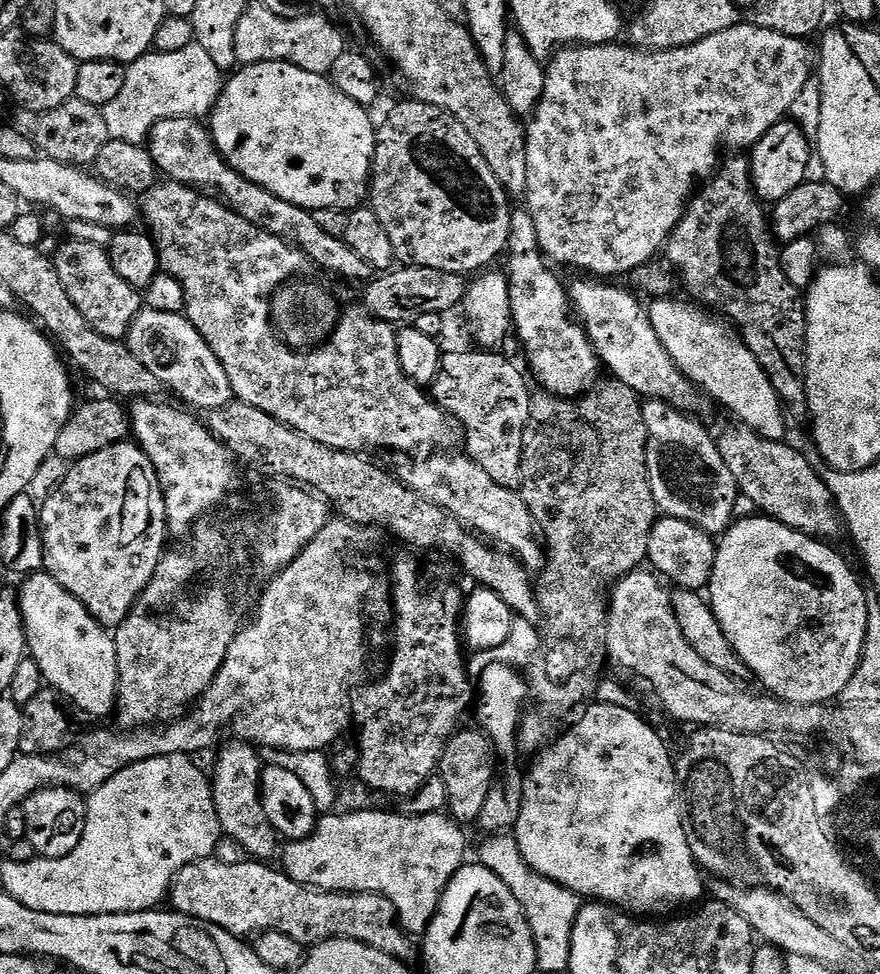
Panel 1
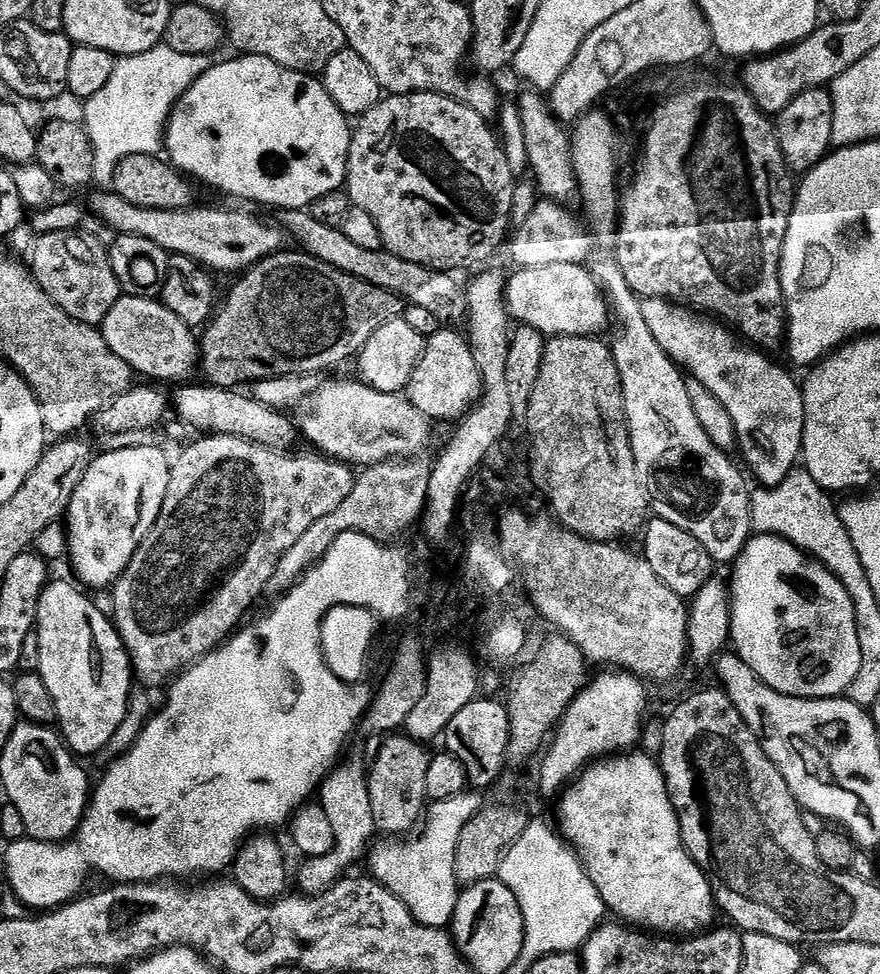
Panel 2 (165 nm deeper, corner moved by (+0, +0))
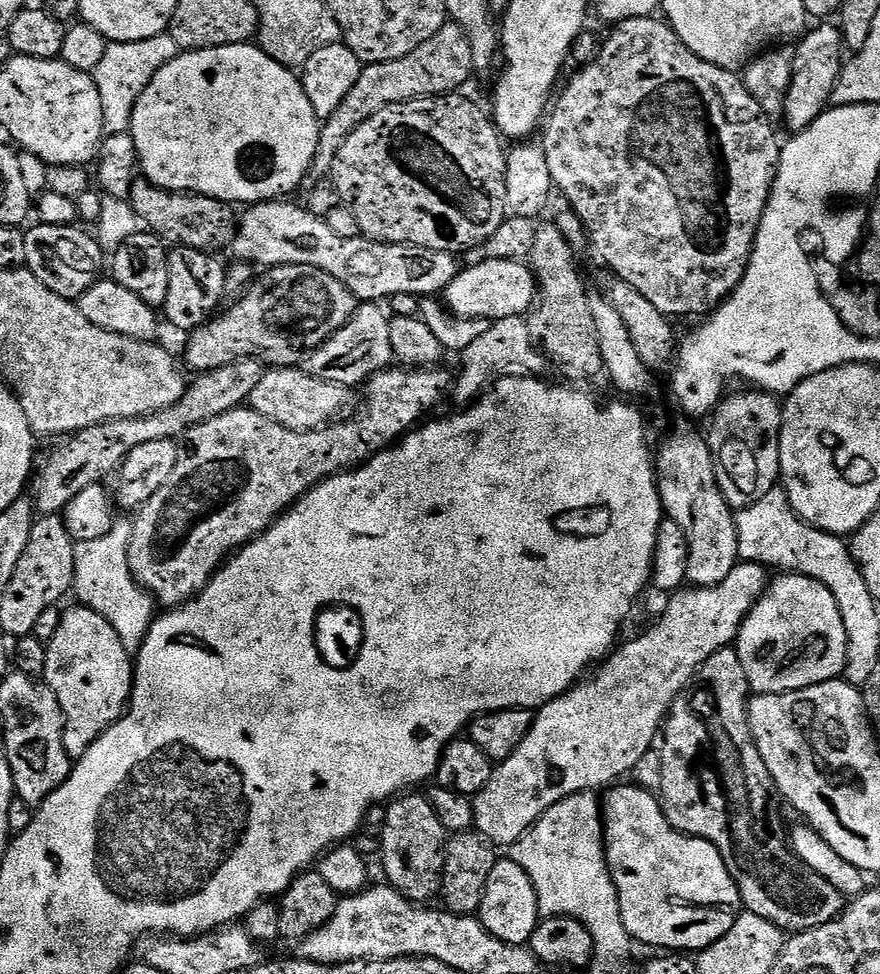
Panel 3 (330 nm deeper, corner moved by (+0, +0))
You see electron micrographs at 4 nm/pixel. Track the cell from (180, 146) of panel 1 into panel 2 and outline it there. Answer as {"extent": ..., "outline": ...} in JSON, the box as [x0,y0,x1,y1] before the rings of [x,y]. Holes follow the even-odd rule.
{"extent":[279,210,468,326],"outline":[[[284,210],[279,213],[279,223],[289,237],[297,240],[299,247],[309,256],[318,258],[354,278],[362,278],[362,282],[370,282],[370,286],[378,286],[382,290],[390,290],[390,294],[399,296],[401,300],[429,312],[436,320],[448,326],[460,326],[465,323],[468,314],[465,285],[455,280],[453,273],[438,268],[427,268],[418,262],[406,262],[406,258],[398,258],[398,254],[384,248],[366,250],[346,238],[339,227],[323,224],[312,217],[308,210]],[[284,223],[284,224],[283,224]],[[292,235],[292,236],[291,236]],[[412,303],[412,304],[411,304]]]}

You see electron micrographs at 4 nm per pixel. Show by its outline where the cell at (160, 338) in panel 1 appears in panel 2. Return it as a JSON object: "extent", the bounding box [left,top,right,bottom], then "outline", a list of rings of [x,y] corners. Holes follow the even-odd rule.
{"extent":[102,295,198,382],"outline":[[[121,295],[120,301],[106,314],[102,325],[104,340],[132,367],[133,373],[152,382],[183,381],[198,364],[198,340],[193,329],[181,322],[159,299],[147,296]]]}

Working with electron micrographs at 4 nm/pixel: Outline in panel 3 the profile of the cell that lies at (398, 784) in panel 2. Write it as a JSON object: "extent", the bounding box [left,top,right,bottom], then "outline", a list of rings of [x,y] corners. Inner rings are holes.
{"extent":[378,794,450,905],"outline":[[[404,794],[387,805],[384,829],[378,835],[378,857],[384,863],[384,876],[396,892],[413,904],[427,905],[441,895],[444,887],[444,863],[450,833],[438,820],[438,814],[427,795]]]}

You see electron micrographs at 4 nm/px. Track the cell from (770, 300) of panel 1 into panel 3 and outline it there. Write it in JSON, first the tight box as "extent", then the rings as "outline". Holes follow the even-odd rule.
{"extent":[542,16,782,318],"outline":[[[652,16],[634,17],[632,20],[617,23],[611,29],[613,32],[609,34],[608,41],[599,47],[594,59],[579,69],[581,72],[565,88],[560,101],[559,98],[555,101],[547,121],[548,129],[547,124],[543,129],[545,132],[542,147],[545,150],[546,162],[549,163],[550,178],[555,191],[568,198],[567,205],[583,221],[590,244],[592,240],[597,254],[616,271],[615,279],[625,280],[630,286],[634,286],[634,290],[638,290],[638,294],[642,294],[646,302],[658,306],[660,313],[666,317],[704,318],[715,312],[744,278],[748,259],[752,257],[756,232],[760,228],[776,181],[782,144],[781,141],[776,141],[776,132],[768,121],[771,119],[735,71],[719,68],[698,58],[681,42],[671,24],[663,19],[656,19]]]}

